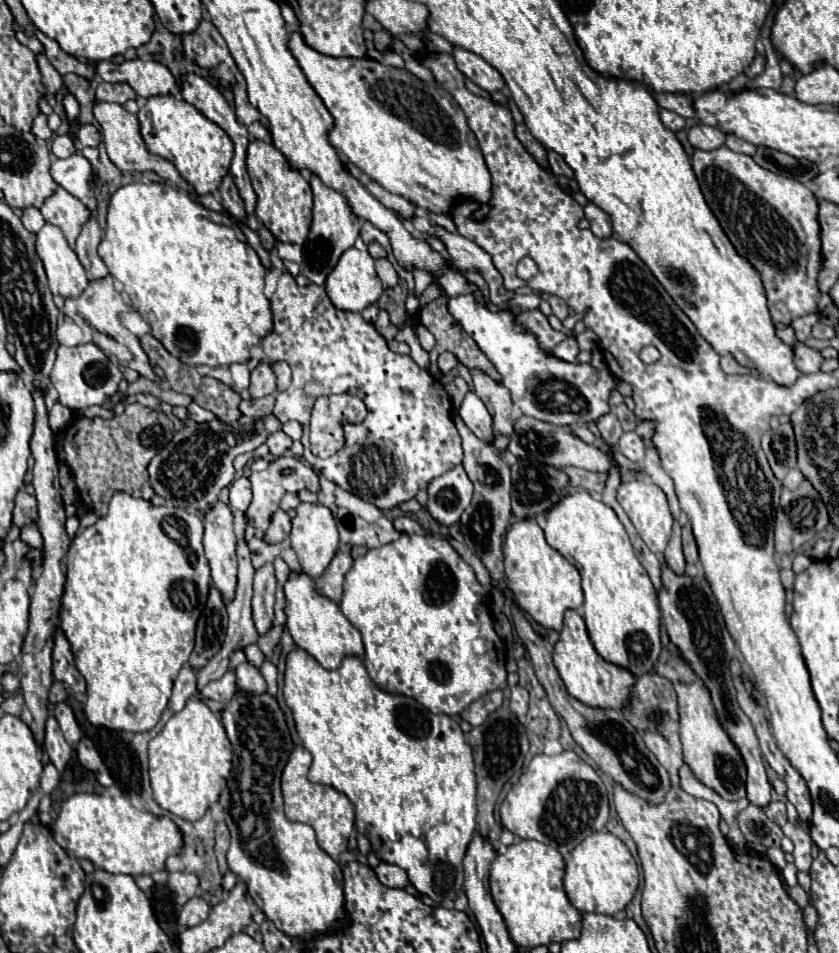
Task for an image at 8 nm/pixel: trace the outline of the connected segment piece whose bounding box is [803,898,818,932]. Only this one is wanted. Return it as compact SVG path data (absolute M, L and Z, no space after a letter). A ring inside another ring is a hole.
M810 898L809 905L807 905L803 909L803 914L804 914L804 922L809 929L809 931L813 932L814 928L816 927L816 922L818 920L818 914L816 912L816 909L812 905L812 901Z

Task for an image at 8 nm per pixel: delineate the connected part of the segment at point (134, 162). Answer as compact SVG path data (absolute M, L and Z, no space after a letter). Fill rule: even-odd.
M96 102L96 106L94 106L94 116L96 116L96 120L98 120L100 126L102 126L102 138L104 138L104 144L106 144L106 152L108 152L110 160L112 160L120 170L128 170L128 172L134 172L134 170L136 170L136 172L152 170L152 172L156 172L162 180L174 184L178 190L184 190L184 192L188 192L188 194L196 194L196 192L192 190L192 186L178 174L176 166L174 166L170 160L160 158L160 156L154 158L154 156L148 152L148 148L146 148L146 144L144 144L144 140L142 140L142 136L140 136L140 124L138 124L136 114L126 112L120 104Z

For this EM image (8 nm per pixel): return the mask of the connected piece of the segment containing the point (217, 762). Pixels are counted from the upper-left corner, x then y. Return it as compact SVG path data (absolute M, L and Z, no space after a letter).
M190 698L184 706L184 710L176 712L160 730L156 738L148 744L148 756L150 756L150 784L154 792L154 800L160 808L184 818L184 820L200 820L206 810L218 802L220 792L226 788L226 776L232 770L232 744L226 736L226 730L216 714L198 698Z

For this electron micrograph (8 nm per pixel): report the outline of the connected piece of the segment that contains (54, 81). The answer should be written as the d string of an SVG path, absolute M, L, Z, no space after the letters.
M38 54L38 64L40 64L40 72L42 72L42 80L46 84L46 92L48 94L56 94L62 84L64 84L64 78L54 70L54 66L46 60L44 54Z

